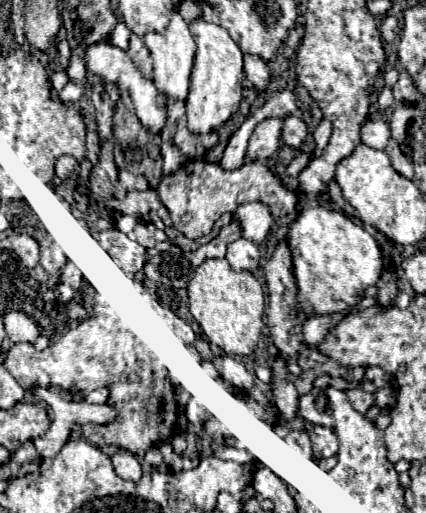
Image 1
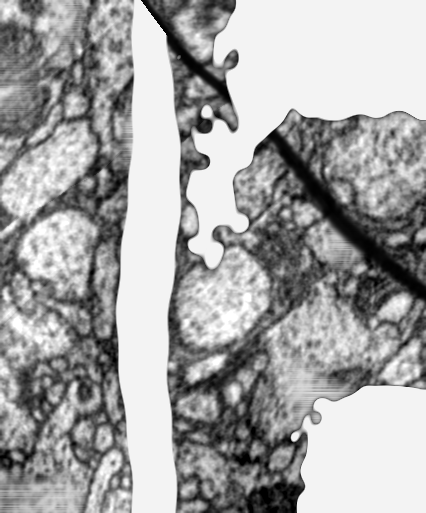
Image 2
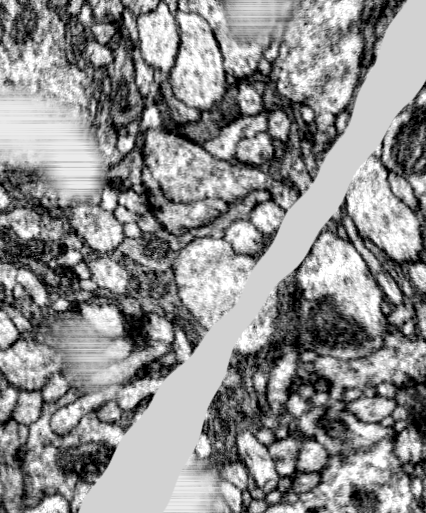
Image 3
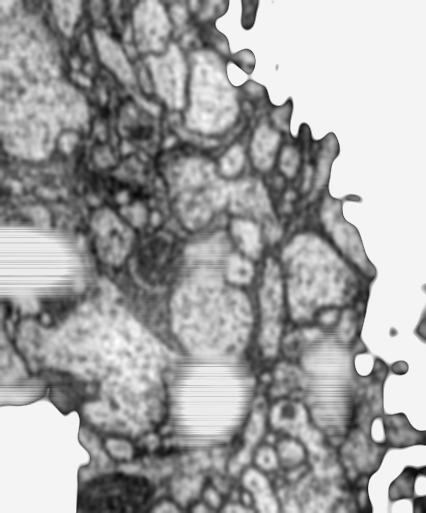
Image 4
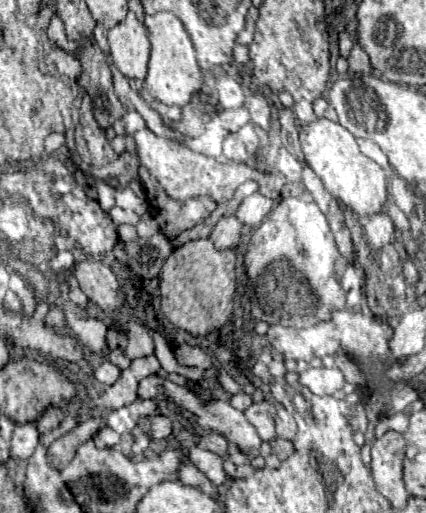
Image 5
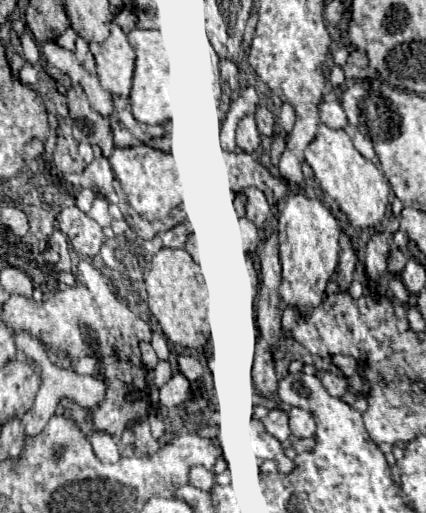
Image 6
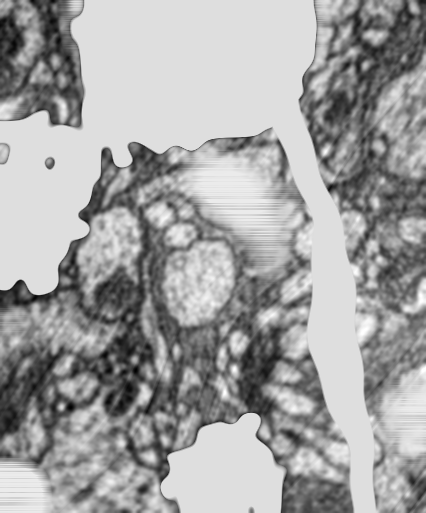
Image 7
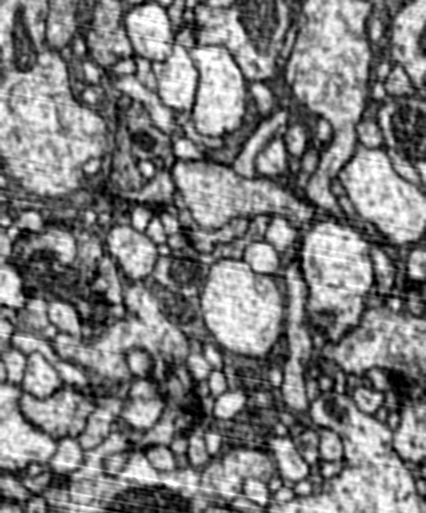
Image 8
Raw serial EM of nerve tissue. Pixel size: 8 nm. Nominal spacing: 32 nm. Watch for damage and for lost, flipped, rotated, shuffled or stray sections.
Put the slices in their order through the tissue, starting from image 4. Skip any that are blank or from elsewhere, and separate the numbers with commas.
4, 2, 1, 6, 8, 7, 3, 5

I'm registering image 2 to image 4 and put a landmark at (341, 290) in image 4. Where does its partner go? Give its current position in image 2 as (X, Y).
(30, 260)

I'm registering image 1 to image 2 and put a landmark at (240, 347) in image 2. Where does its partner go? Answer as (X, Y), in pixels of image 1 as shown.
(213, 351)

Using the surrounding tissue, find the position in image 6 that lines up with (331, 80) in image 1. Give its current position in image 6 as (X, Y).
(284, 68)

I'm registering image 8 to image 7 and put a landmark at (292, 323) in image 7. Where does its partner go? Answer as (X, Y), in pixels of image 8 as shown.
(143, 342)

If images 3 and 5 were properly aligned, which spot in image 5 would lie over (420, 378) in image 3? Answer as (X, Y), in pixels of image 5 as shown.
(363, 352)

